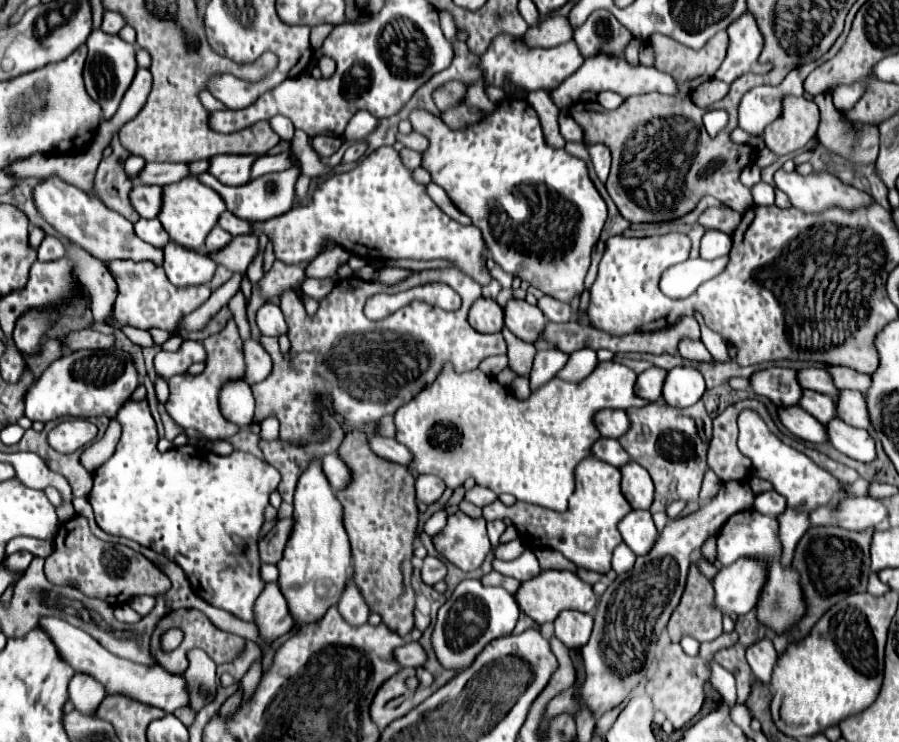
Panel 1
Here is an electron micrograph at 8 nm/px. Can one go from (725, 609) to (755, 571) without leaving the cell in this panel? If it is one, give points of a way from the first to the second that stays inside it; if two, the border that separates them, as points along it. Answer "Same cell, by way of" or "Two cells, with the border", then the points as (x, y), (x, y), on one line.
Same cell, by way of (731, 607)

